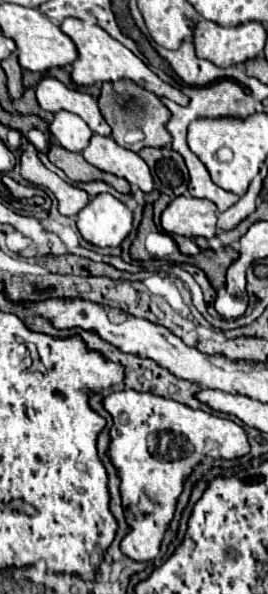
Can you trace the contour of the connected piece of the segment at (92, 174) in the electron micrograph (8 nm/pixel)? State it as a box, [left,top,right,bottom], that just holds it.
[47,139,129,193]

